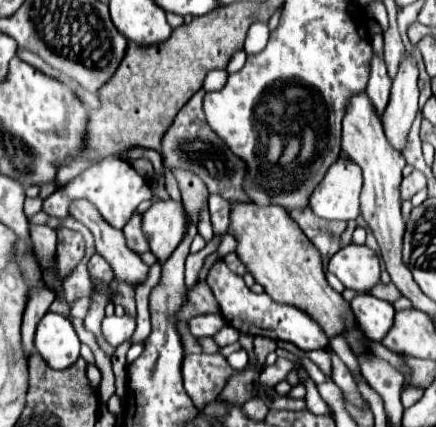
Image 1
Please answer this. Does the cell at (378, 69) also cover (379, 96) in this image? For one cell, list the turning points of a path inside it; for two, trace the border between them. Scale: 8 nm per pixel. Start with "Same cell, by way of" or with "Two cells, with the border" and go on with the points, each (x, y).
Same cell, by way of (374, 75)

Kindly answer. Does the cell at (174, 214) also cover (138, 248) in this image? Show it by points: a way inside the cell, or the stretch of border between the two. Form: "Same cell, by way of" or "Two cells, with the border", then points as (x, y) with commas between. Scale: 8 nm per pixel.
Two cells, with the border (142, 214), (141, 228), (143, 234), (145, 235), (145, 238), (147, 239), (147, 242), (149, 243), (150, 250)

